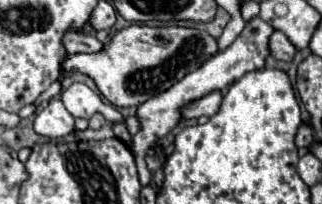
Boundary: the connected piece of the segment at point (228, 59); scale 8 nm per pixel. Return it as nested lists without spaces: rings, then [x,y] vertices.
[[[253,18],[251,22],[247,22],[245,30],[237,36],[237,40],[223,52],[217,52],[211,60],[207,60],[201,68],[197,68],[195,72],[189,72],[183,80],[179,80],[177,84],[173,84],[167,92],[163,92],[163,96],[153,96],[151,100],[147,100],[147,104],[141,104],[137,108],[137,118],[141,120],[141,132],[137,132],[133,136],[133,152],[135,152],[135,160],[137,160],[137,170],[139,170],[139,180],[143,186],[147,186],[151,182],[151,172],[143,160],[147,148],[163,138],[171,128],[175,128],[175,124],[179,122],[179,110],[197,98],[203,98],[205,94],[213,92],[213,90],[225,90],[229,84],[233,84],[235,80],[239,80],[245,72],[251,70],[259,70],[265,66],[265,60],[269,58],[271,50],[269,50],[269,38],[275,32],[275,28],[271,28],[271,24]]]

